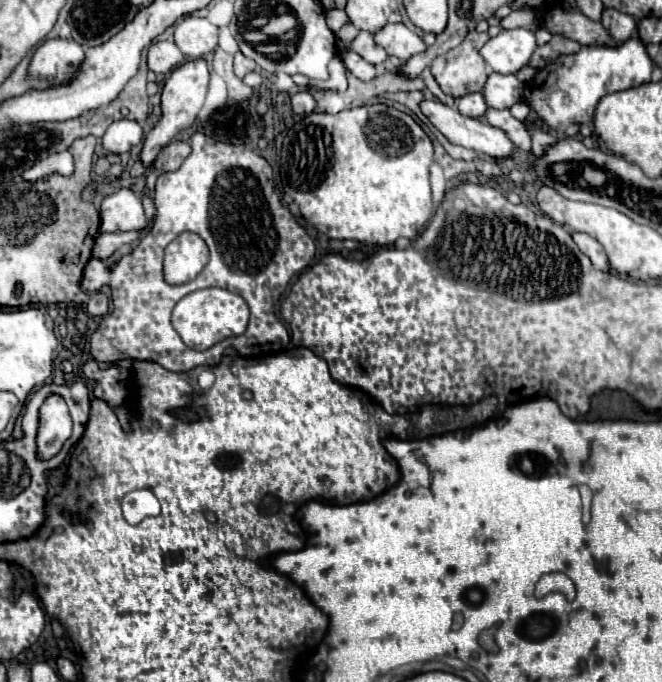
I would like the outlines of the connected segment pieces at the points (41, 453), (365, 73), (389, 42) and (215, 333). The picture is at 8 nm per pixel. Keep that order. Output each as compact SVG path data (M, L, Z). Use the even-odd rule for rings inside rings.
M50 394L42 408L40 408L40 418L38 418L38 458L40 460L50 460L50 456L56 456L62 450L62 444L70 438L72 434L72 419L66 402L58 394ZM60 426L65 426L65 430L60 430Z
M348 52L348 56L344 58L344 66L348 68L348 72L352 72L356 78L360 80L372 80L376 76L376 70L372 64L368 64L362 56L358 56L356 52Z
M386 24L380 32L374 34L374 40L378 46L382 46L390 56L396 56L400 60L408 60L414 54L426 52L424 40L408 30L404 24Z
M204 288L204 290L196 290L184 296L174 306L172 314L174 314L172 324L176 332L180 334L182 342L194 350L208 350L226 338L244 334L250 317L246 302L238 294L222 290L222 288Z

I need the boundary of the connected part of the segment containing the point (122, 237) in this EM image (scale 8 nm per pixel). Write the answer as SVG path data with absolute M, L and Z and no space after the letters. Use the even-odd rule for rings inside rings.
M122 232L122 234L102 234L98 236L96 240L96 246L94 246L94 256L96 258L108 258L114 254L116 248L120 248L122 244L132 244L136 240L140 240L142 232Z

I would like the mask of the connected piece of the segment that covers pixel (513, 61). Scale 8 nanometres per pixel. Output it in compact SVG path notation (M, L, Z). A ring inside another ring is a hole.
M528 28L502 30L496 38L490 38L480 56L498 74L516 74L528 64L532 52L536 50L534 32Z

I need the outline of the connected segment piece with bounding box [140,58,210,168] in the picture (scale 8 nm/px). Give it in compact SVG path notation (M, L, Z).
M198 58L198 60L190 60L186 64L180 64L178 68L172 70L170 78L166 80L166 86L162 90L162 118L158 120L158 124L152 128L152 132L146 136L144 140L144 146L142 146L142 152L140 152L140 162L148 168L158 152L168 144L172 142L172 138L184 130L186 126L190 126L194 122L194 118L198 116L198 112L202 110L204 106L204 98L206 98L206 92L208 92L208 80L210 80L210 64L204 60L204 58Z

